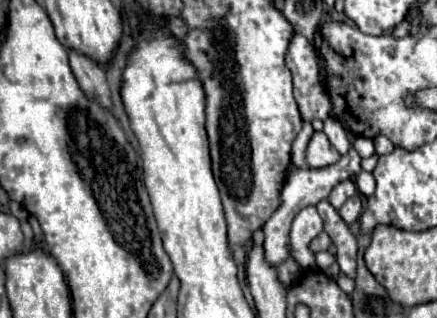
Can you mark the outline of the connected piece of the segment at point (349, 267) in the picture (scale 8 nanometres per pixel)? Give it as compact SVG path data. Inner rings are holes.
M320 201L316 205L320 217L324 219L324 231L330 235L332 243L336 245L338 253L336 253L336 261L340 265L340 269L348 275L354 277L356 275L356 239L352 235L352 231L348 229L348 225L342 221L342 217L338 215L338 211L328 203L328 201Z

